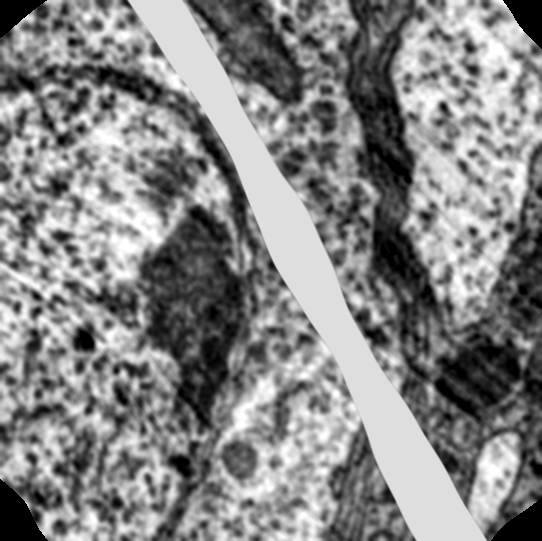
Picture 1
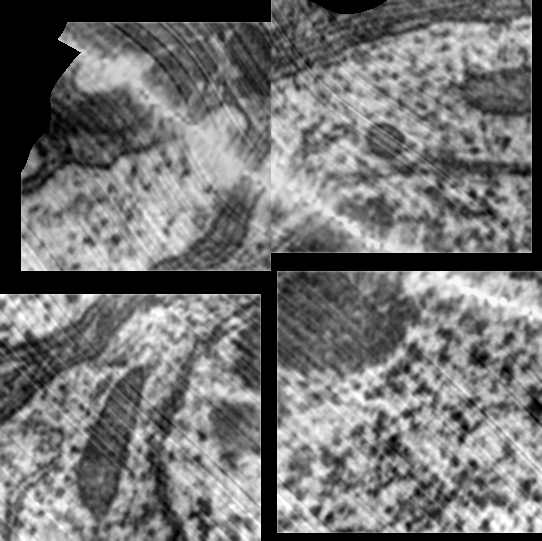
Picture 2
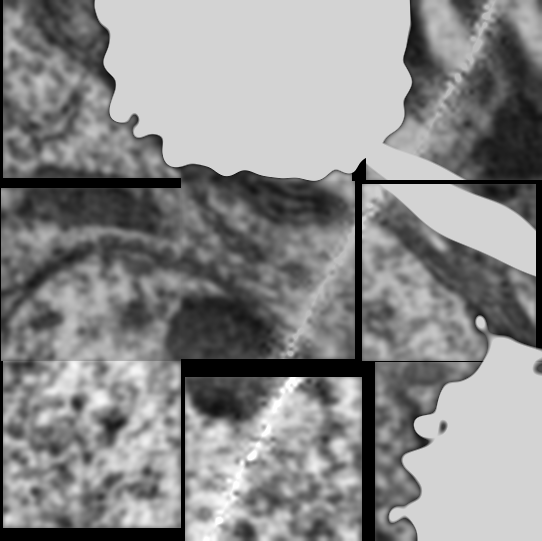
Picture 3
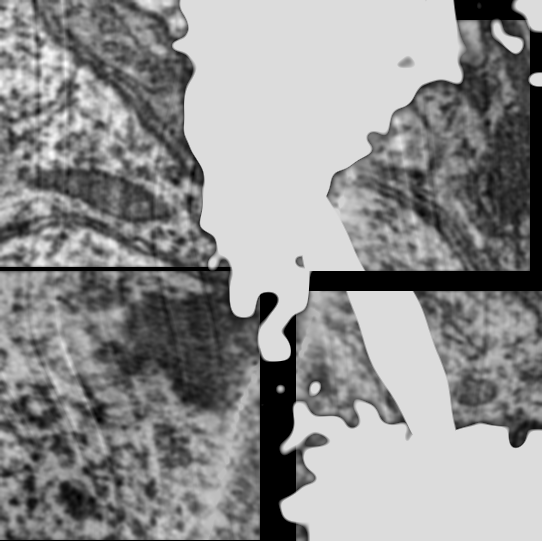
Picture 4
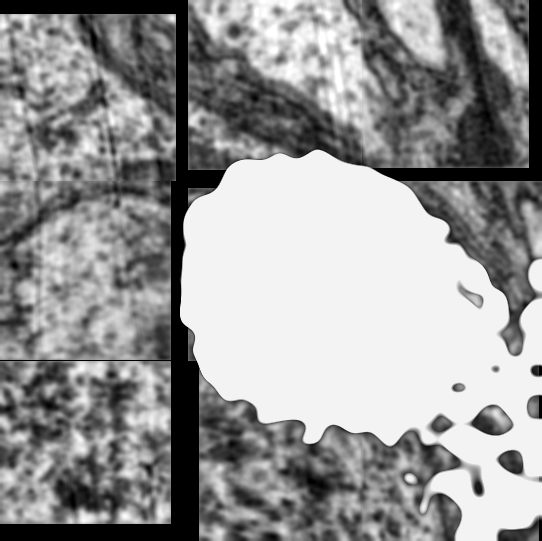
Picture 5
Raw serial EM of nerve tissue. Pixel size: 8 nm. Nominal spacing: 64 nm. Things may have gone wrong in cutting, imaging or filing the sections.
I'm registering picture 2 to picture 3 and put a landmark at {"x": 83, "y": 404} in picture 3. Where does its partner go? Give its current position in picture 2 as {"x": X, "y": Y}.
{"x": 354, "y": 479}

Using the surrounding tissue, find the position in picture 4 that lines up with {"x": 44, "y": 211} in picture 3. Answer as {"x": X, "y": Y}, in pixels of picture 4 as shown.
{"x": 11, "y": 187}

